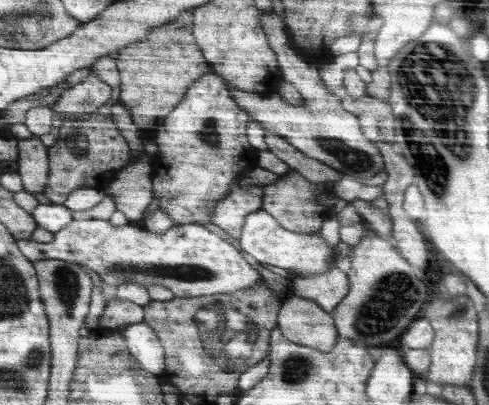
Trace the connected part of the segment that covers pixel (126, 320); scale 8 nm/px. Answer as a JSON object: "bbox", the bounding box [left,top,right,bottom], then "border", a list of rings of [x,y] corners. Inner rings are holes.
{"bbox":[99,297,144,332],"border":[[[117,297],[109,298],[99,319],[99,330],[113,332],[121,325],[141,323],[144,320],[144,305]]]}

